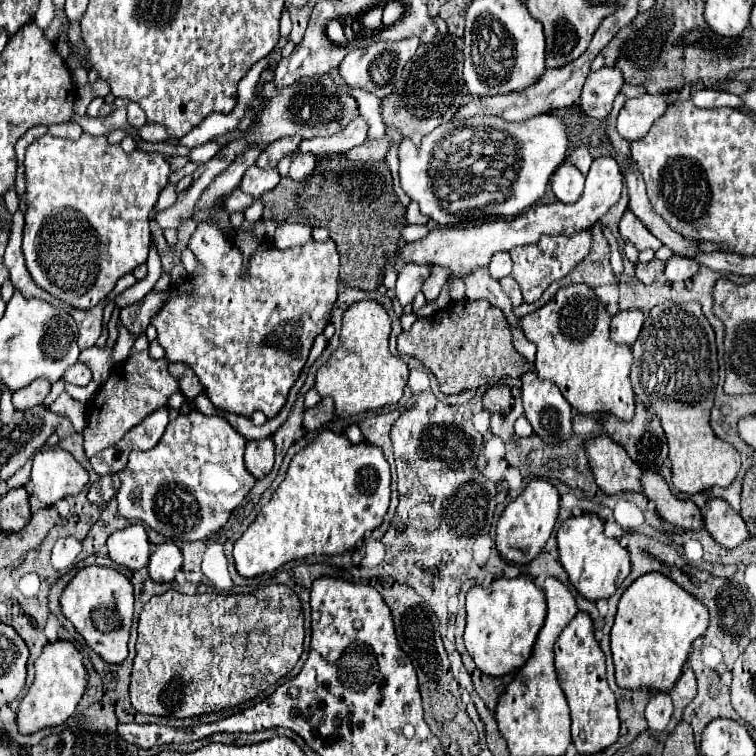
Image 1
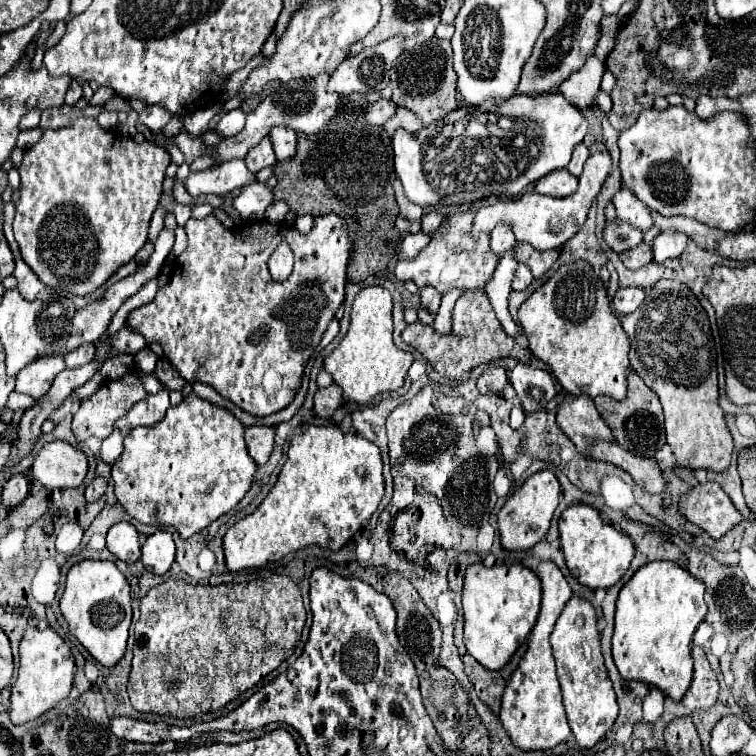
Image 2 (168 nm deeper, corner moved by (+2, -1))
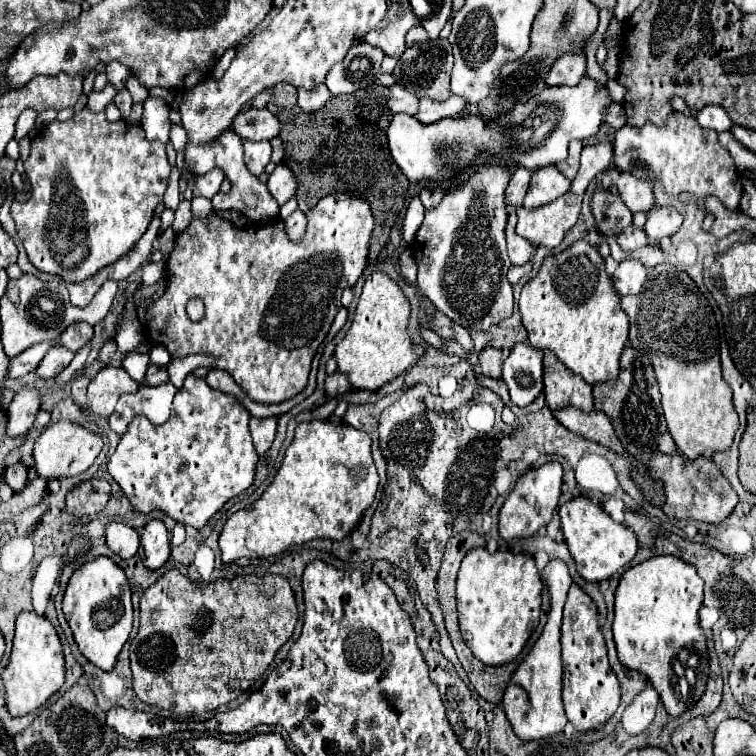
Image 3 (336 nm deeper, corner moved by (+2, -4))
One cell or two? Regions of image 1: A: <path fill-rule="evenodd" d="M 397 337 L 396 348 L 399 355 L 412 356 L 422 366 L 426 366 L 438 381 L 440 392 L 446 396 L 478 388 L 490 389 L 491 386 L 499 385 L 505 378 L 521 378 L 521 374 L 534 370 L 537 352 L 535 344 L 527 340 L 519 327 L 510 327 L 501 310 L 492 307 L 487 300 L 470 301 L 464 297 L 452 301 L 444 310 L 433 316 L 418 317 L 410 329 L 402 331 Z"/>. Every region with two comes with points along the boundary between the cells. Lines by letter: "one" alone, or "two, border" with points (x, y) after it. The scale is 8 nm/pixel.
A: two, border (511, 327), (510, 333), (513, 347), (532, 364)

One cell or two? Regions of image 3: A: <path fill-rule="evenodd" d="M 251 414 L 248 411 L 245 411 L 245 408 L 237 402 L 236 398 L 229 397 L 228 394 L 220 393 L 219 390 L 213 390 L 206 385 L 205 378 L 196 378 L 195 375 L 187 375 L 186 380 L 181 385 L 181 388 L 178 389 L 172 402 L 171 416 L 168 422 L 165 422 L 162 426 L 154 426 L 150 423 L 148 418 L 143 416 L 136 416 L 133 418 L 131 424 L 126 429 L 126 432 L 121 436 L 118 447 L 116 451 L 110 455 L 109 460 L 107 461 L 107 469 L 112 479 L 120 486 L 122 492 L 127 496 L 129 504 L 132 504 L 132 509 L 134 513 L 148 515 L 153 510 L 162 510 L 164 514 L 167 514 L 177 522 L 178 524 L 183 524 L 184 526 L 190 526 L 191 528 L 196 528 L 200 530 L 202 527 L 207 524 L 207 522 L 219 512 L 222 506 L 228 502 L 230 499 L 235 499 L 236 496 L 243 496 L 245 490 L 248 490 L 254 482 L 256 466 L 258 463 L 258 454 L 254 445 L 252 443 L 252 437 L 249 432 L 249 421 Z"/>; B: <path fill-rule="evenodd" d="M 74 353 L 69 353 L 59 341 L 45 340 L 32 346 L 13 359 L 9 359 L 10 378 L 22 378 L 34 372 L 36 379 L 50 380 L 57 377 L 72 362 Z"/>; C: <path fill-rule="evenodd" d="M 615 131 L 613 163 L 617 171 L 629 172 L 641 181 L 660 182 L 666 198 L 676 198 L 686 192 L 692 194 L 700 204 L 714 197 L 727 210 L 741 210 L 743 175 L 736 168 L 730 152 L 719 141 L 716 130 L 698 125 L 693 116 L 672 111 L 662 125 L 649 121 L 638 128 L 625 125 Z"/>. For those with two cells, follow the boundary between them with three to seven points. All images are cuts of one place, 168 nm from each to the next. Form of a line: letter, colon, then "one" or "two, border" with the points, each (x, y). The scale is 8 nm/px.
A: one
B: two, border (58, 345), (52, 347), (43, 356), (34, 371)
C: one

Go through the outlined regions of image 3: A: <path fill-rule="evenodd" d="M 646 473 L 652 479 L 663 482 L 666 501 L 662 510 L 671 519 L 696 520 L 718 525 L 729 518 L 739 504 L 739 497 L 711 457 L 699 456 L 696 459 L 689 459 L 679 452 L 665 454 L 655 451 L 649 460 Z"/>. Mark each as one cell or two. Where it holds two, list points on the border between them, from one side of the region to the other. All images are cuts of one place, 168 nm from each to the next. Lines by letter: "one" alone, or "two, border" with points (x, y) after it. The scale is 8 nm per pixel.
A: one

